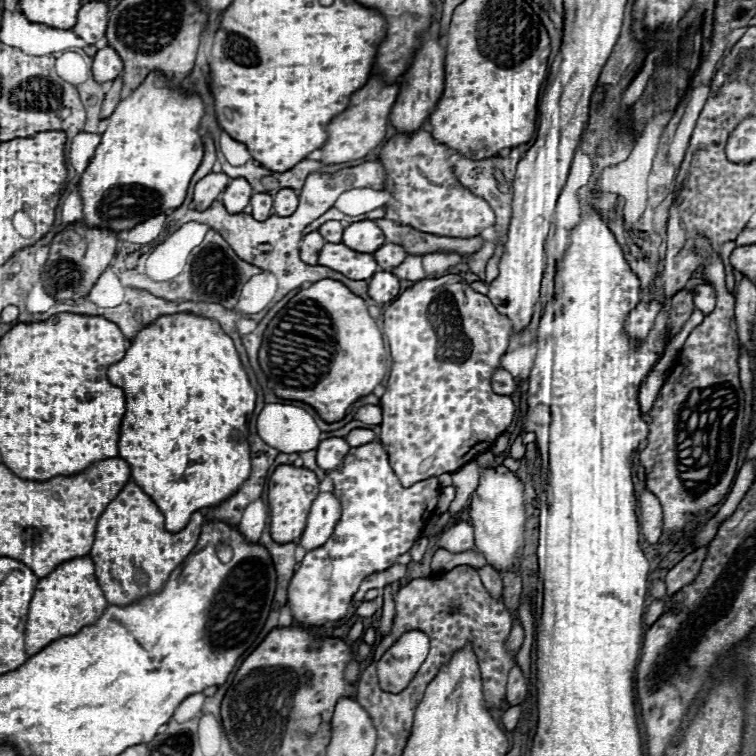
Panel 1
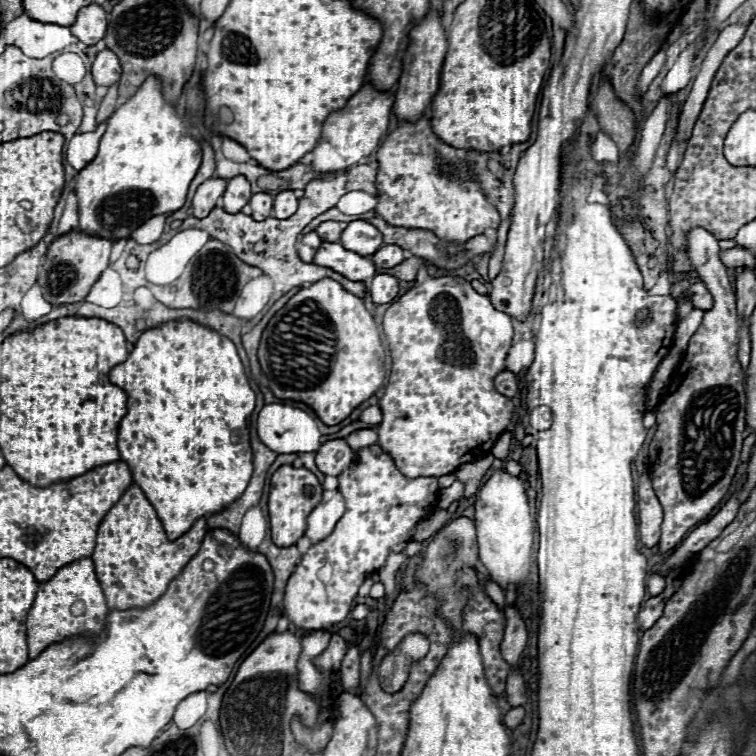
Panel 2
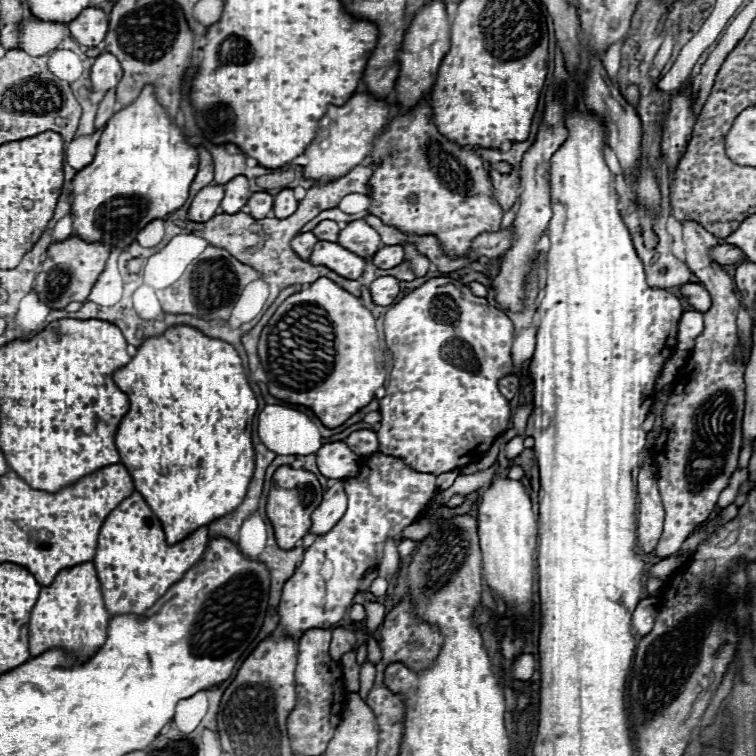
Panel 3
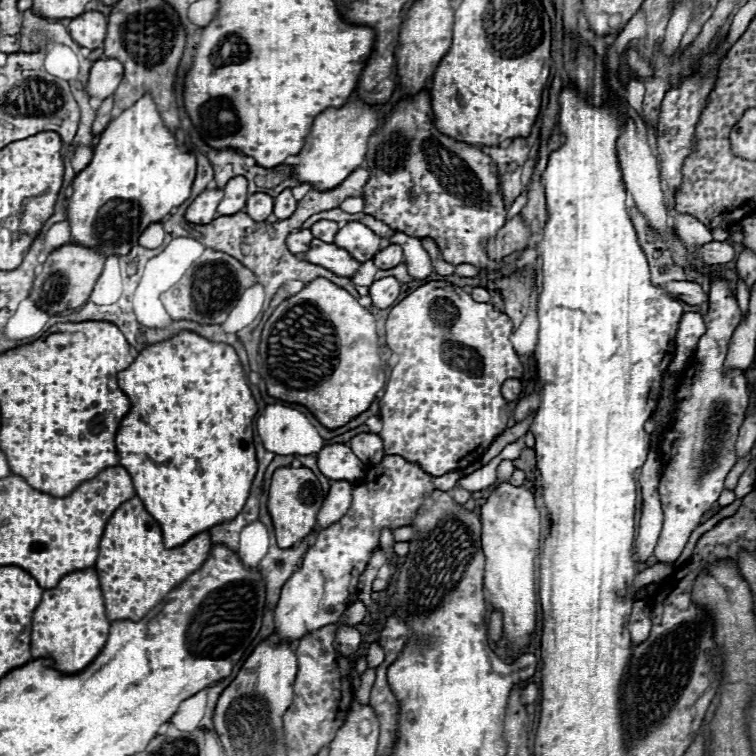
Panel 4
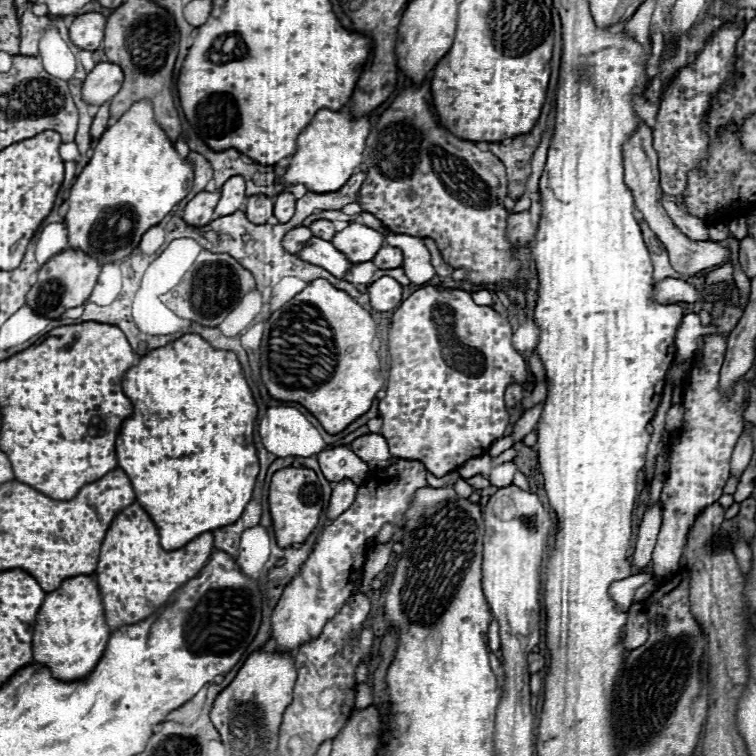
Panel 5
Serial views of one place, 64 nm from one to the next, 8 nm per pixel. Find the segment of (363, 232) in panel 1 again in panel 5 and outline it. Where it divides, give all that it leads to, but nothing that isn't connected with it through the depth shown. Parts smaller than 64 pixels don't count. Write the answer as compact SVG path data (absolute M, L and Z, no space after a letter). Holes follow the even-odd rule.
M352 222L348 228L334 234L332 244L336 244L336 248L340 248L340 252L344 252L352 264L360 264L370 262L376 256L384 244L384 238L386 236L382 232Z

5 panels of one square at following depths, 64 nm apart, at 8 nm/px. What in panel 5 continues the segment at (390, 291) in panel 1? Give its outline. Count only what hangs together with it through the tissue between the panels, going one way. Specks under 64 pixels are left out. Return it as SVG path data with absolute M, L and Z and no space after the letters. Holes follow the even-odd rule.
M382 276L376 282L372 282L368 286L368 294L370 294L370 306L376 312L396 310L402 302L402 286L390 276Z

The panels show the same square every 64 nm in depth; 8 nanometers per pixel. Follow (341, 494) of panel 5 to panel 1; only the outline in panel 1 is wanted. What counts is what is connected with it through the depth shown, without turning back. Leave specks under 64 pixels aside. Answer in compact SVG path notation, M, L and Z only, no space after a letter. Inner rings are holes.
M332 492L320 494L312 504L306 528L300 536L300 544L306 550L322 546L332 536L338 520L340 520L340 500Z

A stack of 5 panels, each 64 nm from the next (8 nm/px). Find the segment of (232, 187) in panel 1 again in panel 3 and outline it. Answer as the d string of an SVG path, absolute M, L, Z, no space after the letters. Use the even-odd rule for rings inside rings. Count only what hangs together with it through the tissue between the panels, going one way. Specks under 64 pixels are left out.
M244 176L232 178L226 186L226 196L220 204L224 214L236 214L242 210L242 206L248 202L248 180Z

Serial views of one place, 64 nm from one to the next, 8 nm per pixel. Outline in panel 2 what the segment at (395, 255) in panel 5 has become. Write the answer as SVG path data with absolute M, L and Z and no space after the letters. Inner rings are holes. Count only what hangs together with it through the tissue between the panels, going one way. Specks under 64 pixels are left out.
M386 244L378 252L374 252L372 260L378 268L394 268L404 260L404 250L396 244Z

